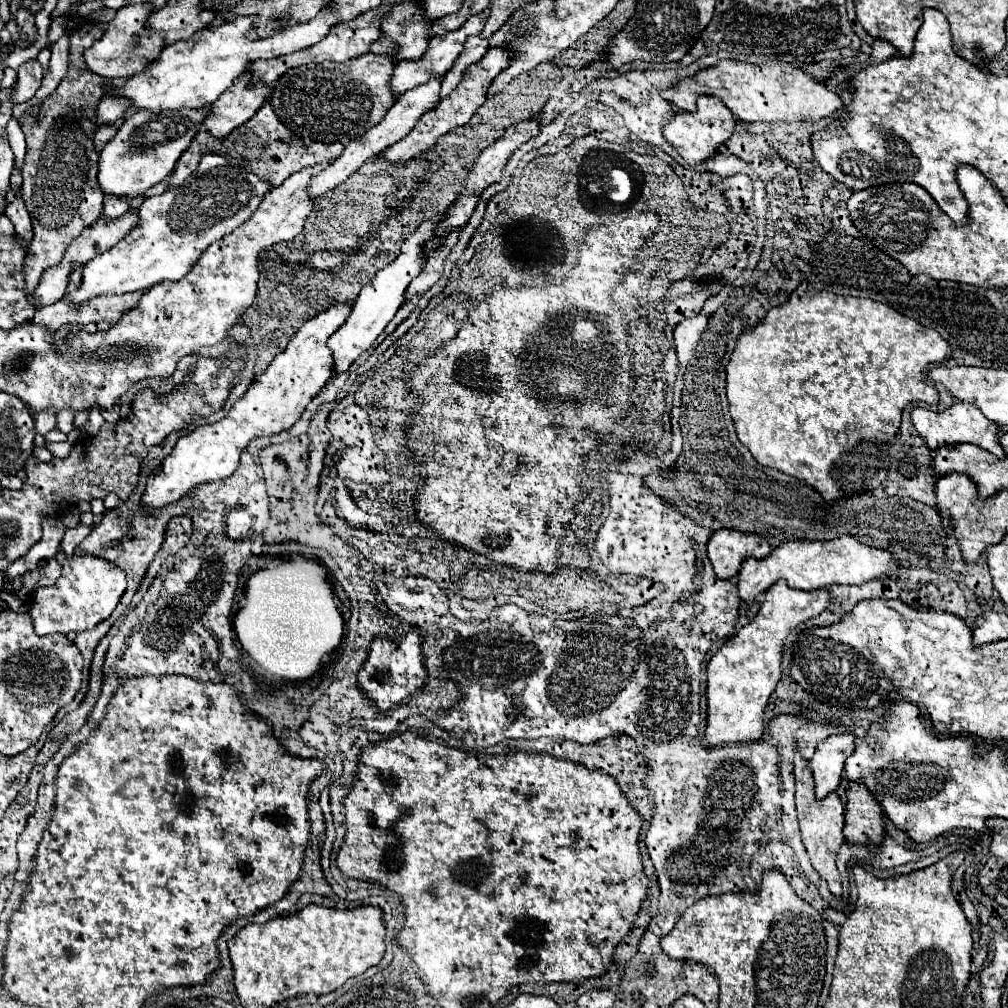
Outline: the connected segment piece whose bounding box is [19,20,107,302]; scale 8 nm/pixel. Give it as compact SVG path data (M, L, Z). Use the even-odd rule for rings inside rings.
M85 20L79 22L77 30L71 36L69 70L67 70L65 78L61 80L57 90L43 100L39 116L31 116L29 112L25 112L19 118L21 130L23 130L25 140L27 140L27 156L25 156L25 166L23 166L23 186L21 186L21 192L23 192L25 206L27 206L29 214L31 214L31 220L33 220L33 230L35 230L33 242L31 242L29 252L25 256L25 262L23 262L25 296L27 296L29 302L33 302L33 290L37 288L41 274L47 268L53 268L53 266L57 266L61 262L69 242L73 238L77 238L87 226L93 226L93 222L99 220L101 210L103 210L103 198L105 196L103 196L103 192L97 186L97 156L99 154L93 148L93 140L89 136L85 136L77 124L71 124L71 120L75 120L73 110L77 110L77 108L87 110L87 114L93 116L99 98L105 94L105 84L107 84L105 78L101 78L101 76L97 76L93 72L89 74L89 68L83 62L83 50L89 48L95 40L99 40L101 34L105 32L105 28L107 26L97 26L97 24L91 24L91 22L85 22Z

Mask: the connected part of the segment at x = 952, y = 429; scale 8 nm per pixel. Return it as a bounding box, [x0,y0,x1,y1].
[911,402,1005,459]

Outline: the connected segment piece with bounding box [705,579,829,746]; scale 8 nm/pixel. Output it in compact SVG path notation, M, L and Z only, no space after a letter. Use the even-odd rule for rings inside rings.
M780 579L765 592L765 602L761 604L757 616L745 624L731 640L719 648L713 658L707 664L707 728L705 728L705 740L711 746L719 744L743 744L759 740L763 734L763 710L767 706L769 696L773 694L779 678L781 678L781 652L783 652L783 640L789 634L791 628L797 624L817 616L829 602L827 590L813 590L813 592L801 592L789 588L786 580Z

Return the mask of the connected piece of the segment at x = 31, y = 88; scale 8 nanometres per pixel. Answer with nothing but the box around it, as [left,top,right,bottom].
[11,58,43,104]

